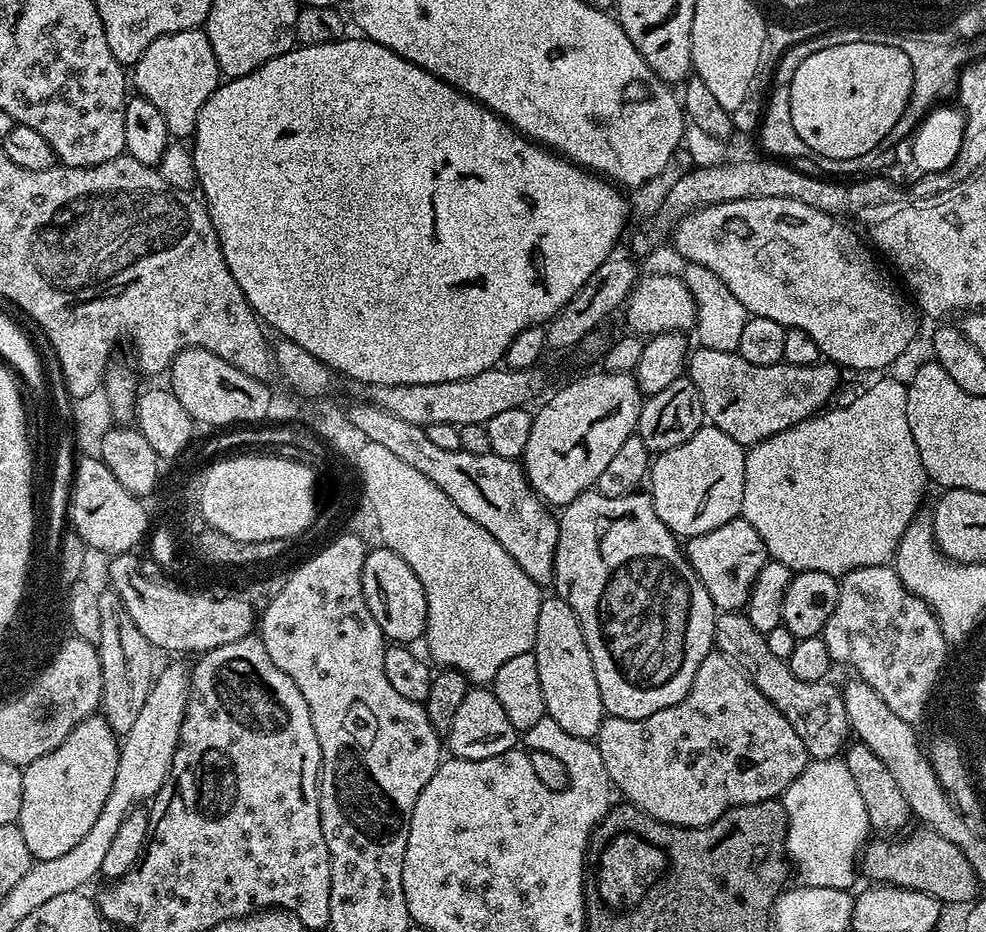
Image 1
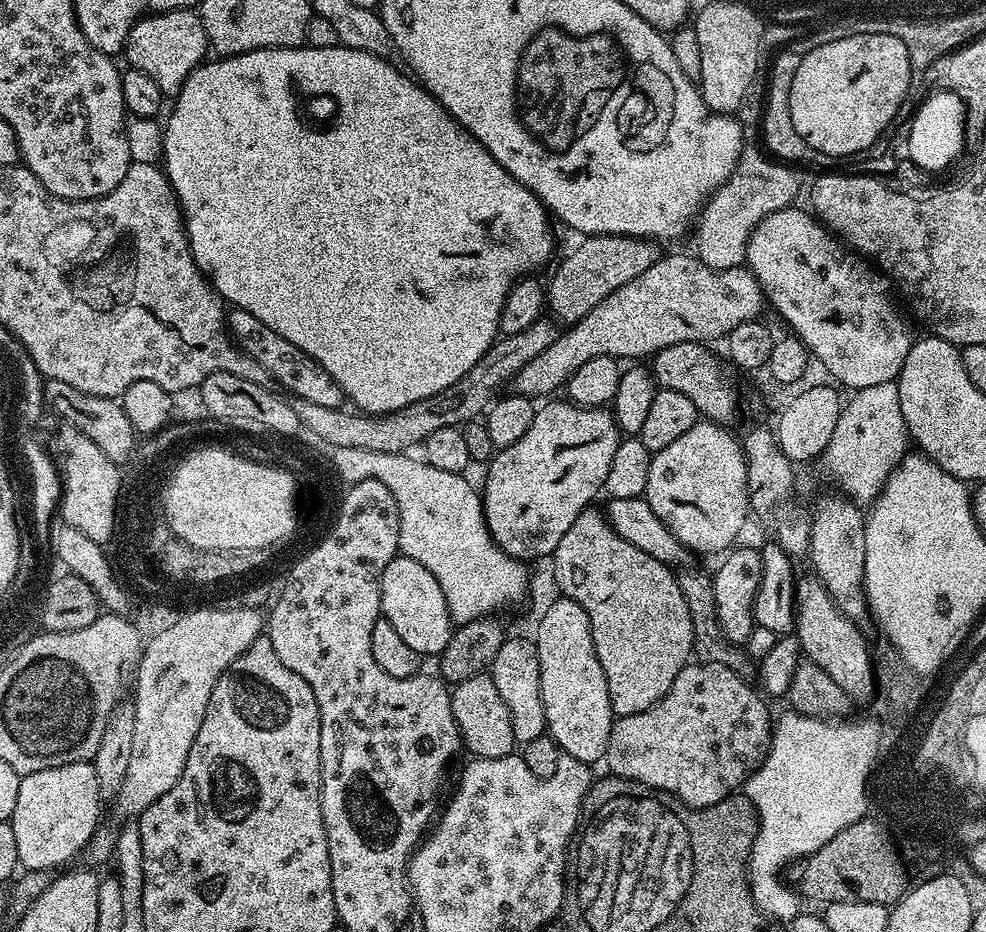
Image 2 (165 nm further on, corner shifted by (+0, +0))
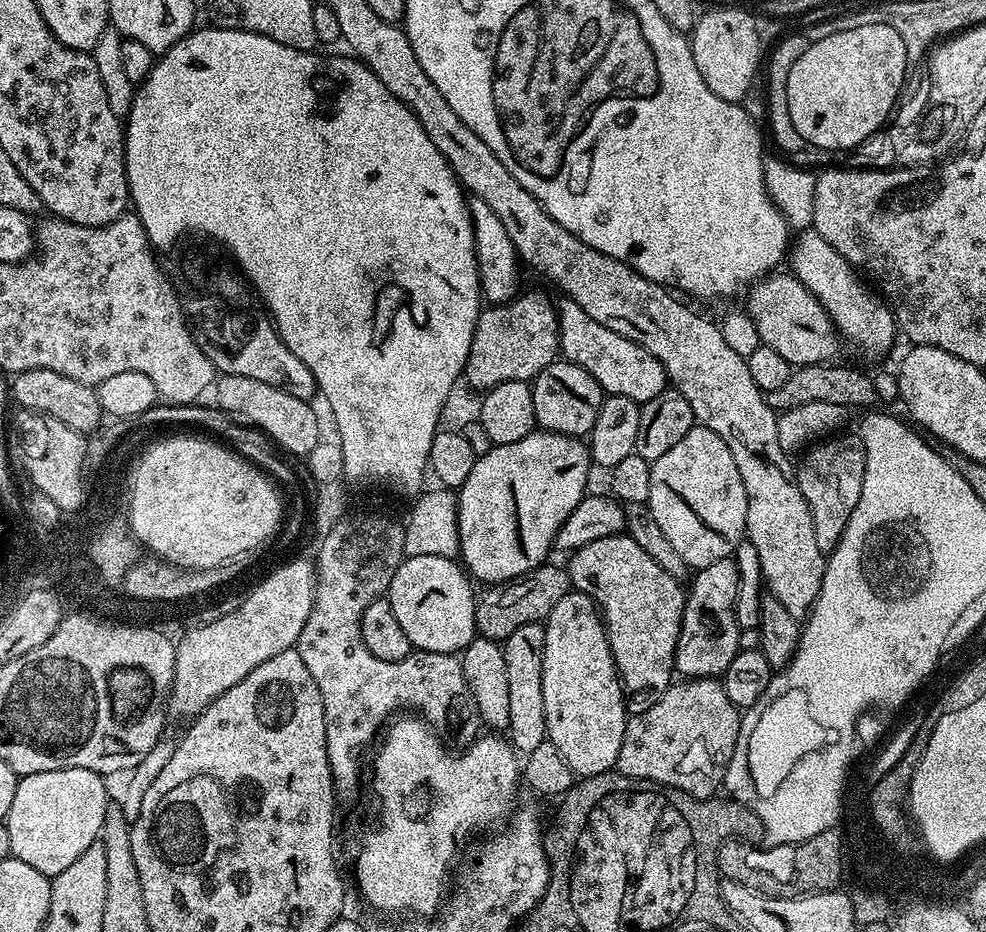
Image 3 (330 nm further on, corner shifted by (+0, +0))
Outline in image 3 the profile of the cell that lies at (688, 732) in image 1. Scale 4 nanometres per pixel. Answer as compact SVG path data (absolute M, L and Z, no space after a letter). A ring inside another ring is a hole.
M710 676L684 678L671 684L650 710L629 716L615 771L635 780L653 780L655 784L665 784L667 788L677 788L694 798L706 800L721 791L728 763L741 740L742 712L730 702L723 683Z

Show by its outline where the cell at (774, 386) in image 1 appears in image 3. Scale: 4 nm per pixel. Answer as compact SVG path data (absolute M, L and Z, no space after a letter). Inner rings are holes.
M567 298L561 301L558 304L558 315L563 359L582 366L586 374L594 374L594 382L598 382L600 389L607 395L630 398L641 406L666 391L669 387L668 375L654 354L638 346L638 342L630 342L630 338L614 334L614 330L606 330L602 322L594 322L594 318L590 318L590 314L586 314L578 302Z

